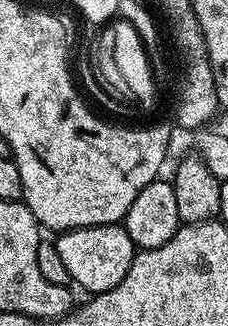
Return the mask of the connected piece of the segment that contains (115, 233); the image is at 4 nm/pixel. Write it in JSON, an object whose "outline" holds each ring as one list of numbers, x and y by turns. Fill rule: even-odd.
{"outline":[[122,225,114,226,83,226,79,230,62,231,54,239,57,253,65,268,69,268,72,283,83,290,88,290,88,295,94,296,121,284,125,280,125,272,133,264,137,247,129,232]]}

